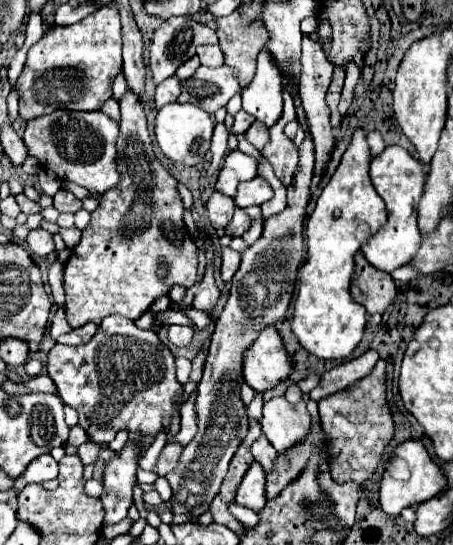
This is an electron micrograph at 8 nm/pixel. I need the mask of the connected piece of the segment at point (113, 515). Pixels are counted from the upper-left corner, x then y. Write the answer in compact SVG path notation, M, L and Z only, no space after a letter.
M127 442L125 448L107 462L103 472L103 494L101 502L105 508L105 524L117 524L127 516L129 506L133 504L133 486L137 482L137 450L139 444Z

